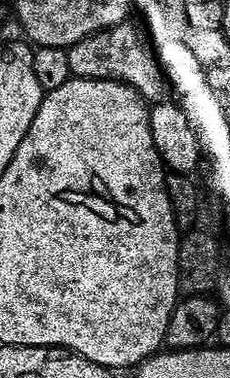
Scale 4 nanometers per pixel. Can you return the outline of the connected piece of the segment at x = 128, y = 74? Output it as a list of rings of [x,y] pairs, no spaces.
[[[132,20],[119,22],[109,30],[99,30],[97,34],[91,34],[89,38],[67,47],[67,73],[78,78],[107,78],[110,82],[122,82],[139,97],[140,94],[144,98],[150,97],[156,85],[161,85],[162,79],[153,43],[148,43],[149,35],[144,26],[135,26],[134,23]]]

